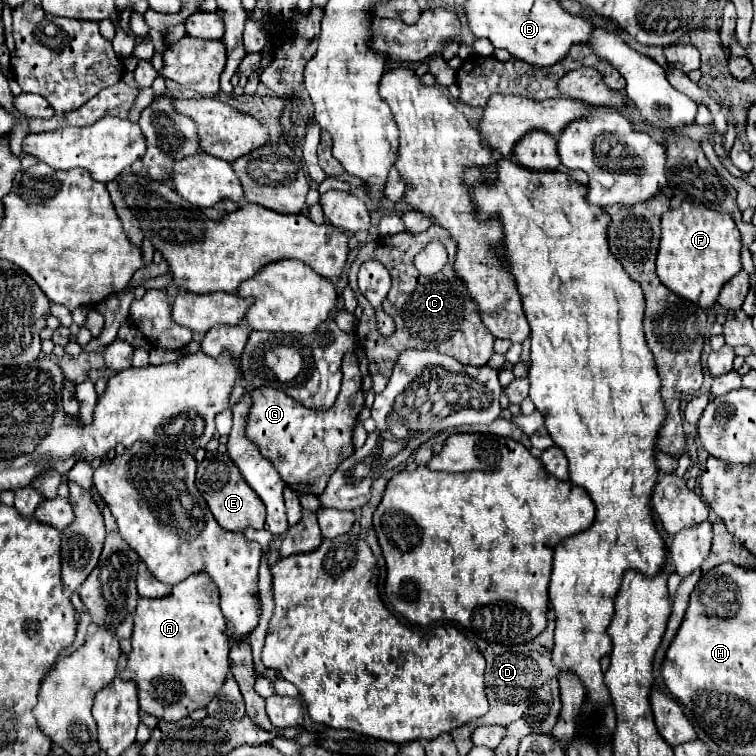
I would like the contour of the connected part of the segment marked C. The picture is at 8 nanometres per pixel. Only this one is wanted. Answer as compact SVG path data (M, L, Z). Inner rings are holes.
M432 226L418 236L410 236L408 232L400 232L400 234L394 234L394 236L376 238L372 242L362 244L358 248L358 256L352 262L352 268L348 272L350 288L354 290L354 294L358 298L358 304L364 306L364 314L358 320L358 326L356 326L356 336L358 336L358 344L366 352L368 372L370 372L370 378L372 378L372 392L376 392L376 394L380 394L384 390L386 384L380 384L380 380L386 380L390 376L390 370L394 366L394 358L406 348L438 350L442 354L448 354L448 356L460 360L462 364L474 364L474 366L484 366L490 360L490 356L494 354L494 348L492 348L494 336L480 322L480 318L476 314L476 304L468 296L464 284L460 284L460 280L454 278L454 262L450 260L450 264L446 264L434 276L422 276L414 268L414 264L412 264L414 256L418 252L422 252L424 246L430 244L432 240L448 244L448 258L454 260L456 244L452 242L452 238L448 236L448 232L444 228ZM368 260L376 260L376 262L384 264L386 270L392 276L392 288L382 302L384 310L390 316L394 316L394 320L396 320L396 332L390 338L380 338L380 334L376 332L374 308L366 302L366 298L360 294L358 284L356 284L358 268Z

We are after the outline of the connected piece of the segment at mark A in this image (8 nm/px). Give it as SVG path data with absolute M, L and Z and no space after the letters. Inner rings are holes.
M200 572L178 582L172 592L160 600L138 600L132 652L120 676L136 682L142 712L158 720L176 722L186 718L192 710L204 708L222 688L230 672L228 652L230 638L220 610L218 588Z

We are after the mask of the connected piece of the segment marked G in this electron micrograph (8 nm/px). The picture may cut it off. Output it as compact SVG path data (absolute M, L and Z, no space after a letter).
M352 352L344 354L342 360L342 386L340 386L340 394L334 402L332 408L328 410L308 410L304 408L300 402L296 402L294 398L290 398L288 394L284 394L282 390L276 388L256 388L252 392L252 408L248 412L246 418L246 436L248 440L252 440L260 454L272 462L272 466L278 470L280 478L286 482L288 488L292 488L298 494L314 494L320 496L320 492L324 492L328 478L332 476L332 472L354 452L352 446L352 430L356 426L358 414L364 408L364 392L362 392L362 380L360 380L360 370L358 370L358 360Z

